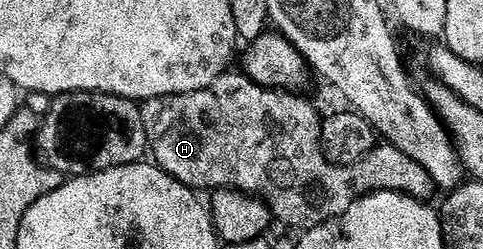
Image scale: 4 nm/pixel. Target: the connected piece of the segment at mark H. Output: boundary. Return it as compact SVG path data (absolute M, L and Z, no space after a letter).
M228 72L212 86L188 94L170 94L149 98L142 103L143 123L147 133L150 157L164 174L172 174L177 181L194 187L196 191L240 190L263 199L276 223L296 226L306 232L315 226L341 216L359 198L382 190L396 190L411 198L431 200L437 194L433 176L405 152L390 144L376 145L375 151L363 162L352 166L338 166L323 154L321 128L323 118L307 98L293 94L290 89L271 89L259 86L243 72Z

